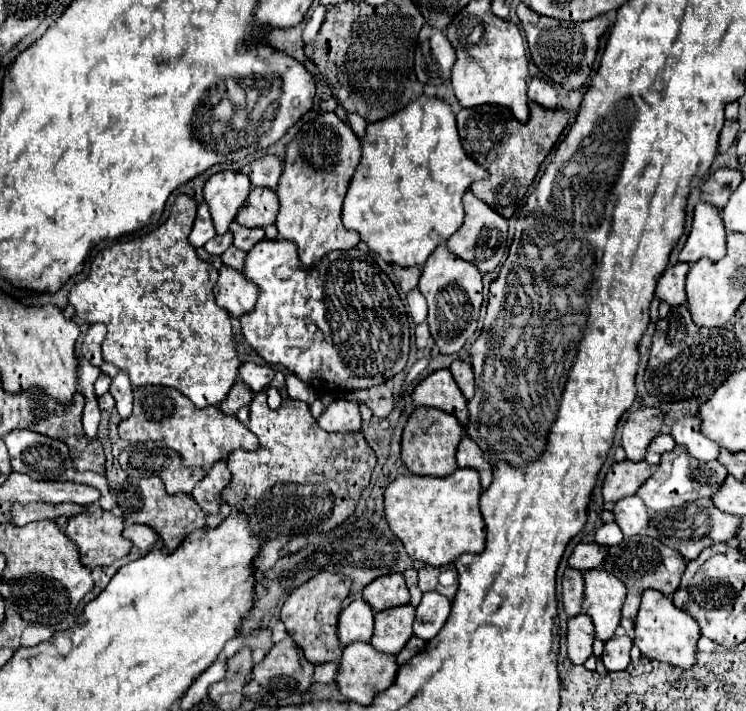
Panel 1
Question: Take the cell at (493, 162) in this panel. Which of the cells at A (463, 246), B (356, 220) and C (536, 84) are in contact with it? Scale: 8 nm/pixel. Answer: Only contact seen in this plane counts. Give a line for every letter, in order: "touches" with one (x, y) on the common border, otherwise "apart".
A: touches (487, 204)
B: touches (469, 156)
C: touches (543, 105)

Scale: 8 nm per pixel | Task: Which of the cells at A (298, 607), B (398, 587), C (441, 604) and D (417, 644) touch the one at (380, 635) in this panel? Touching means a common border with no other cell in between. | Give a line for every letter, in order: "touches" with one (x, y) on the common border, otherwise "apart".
A: apart
B: touches (392, 607)
C: touches (413, 621)
D: touches (404, 645)

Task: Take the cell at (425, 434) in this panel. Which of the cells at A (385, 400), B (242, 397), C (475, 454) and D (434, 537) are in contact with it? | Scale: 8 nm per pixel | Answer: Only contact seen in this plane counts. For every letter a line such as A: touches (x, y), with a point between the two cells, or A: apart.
A: apart
B: apart
C: touches (456, 451)
D: touches (433, 476)

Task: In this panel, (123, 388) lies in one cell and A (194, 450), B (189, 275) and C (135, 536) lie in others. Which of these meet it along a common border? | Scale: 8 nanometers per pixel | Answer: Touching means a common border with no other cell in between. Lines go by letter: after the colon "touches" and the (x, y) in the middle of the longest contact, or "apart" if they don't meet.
A: touches (132, 404)
B: touches (127, 375)
C: apart

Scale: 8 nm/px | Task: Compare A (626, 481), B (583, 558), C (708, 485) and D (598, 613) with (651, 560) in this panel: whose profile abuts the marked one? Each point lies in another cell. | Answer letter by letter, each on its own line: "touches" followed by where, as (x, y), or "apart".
A: apart
B: touches (605, 557)
C: apart
D: touches (621, 581)

